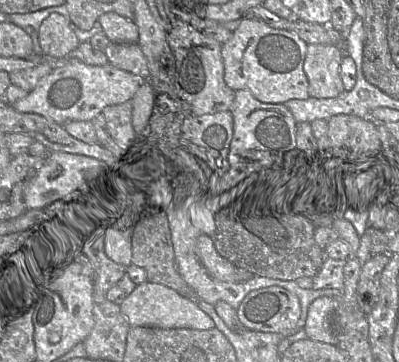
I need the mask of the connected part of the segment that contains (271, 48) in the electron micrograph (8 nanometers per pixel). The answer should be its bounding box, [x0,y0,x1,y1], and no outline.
[223,18,308,104]

